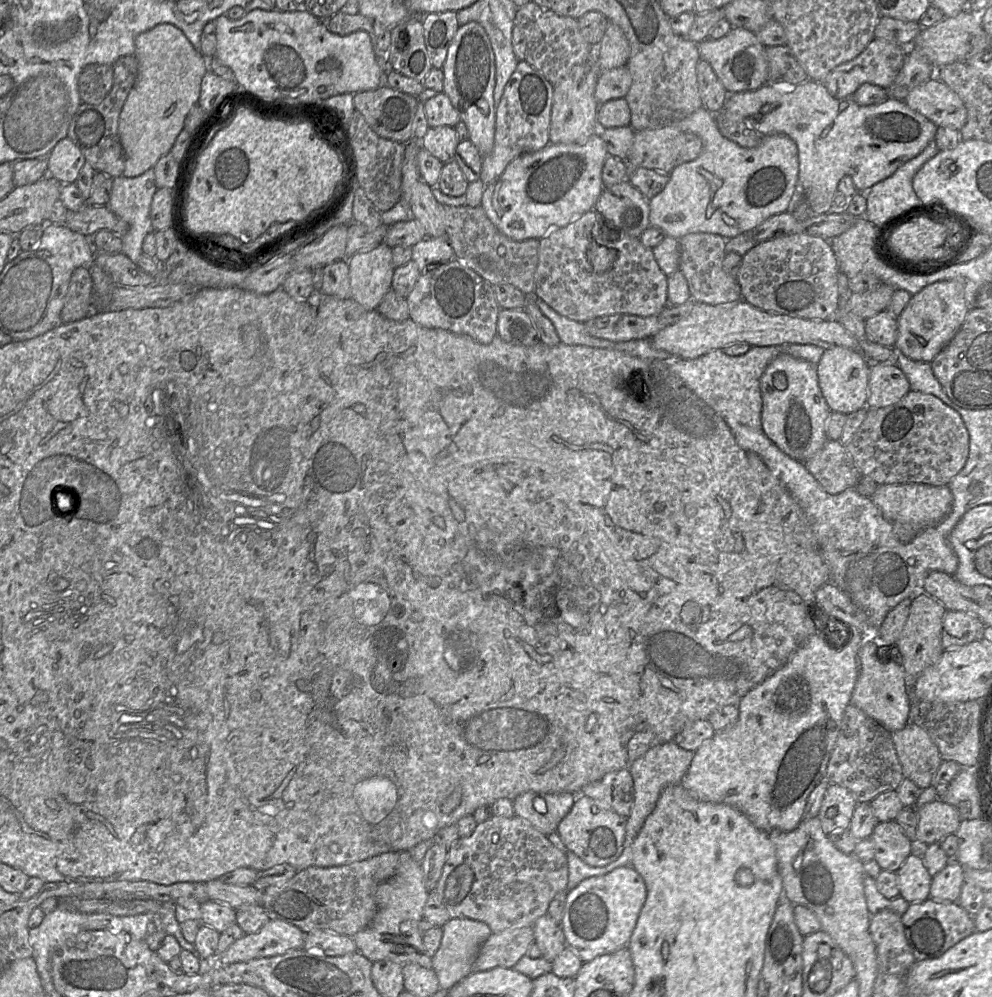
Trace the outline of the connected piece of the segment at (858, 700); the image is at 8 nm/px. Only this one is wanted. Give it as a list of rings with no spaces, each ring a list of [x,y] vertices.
[[[877,631],[869,634],[859,650],[860,673],[850,703],[893,733],[909,724],[911,711],[909,679],[902,666],[900,654],[890,662],[881,662],[878,659],[877,650],[883,645],[876,637]]]

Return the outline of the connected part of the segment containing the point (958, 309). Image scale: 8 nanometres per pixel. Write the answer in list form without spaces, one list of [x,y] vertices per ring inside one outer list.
[[[965,279],[935,282],[911,296],[897,317],[897,339],[894,350],[917,362],[931,363],[954,338],[968,313],[964,298]]]

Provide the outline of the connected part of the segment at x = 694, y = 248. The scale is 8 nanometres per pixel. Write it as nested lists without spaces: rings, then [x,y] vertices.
[[[699,232],[687,234],[679,240],[679,270],[688,282],[691,299],[710,305],[731,303],[742,299],[737,278],[726,273],[723,268],[726,255],[726,239],[724,237],[718,234]]]

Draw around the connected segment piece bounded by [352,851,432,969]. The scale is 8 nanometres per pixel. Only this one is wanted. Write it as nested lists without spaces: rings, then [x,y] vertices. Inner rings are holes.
[[[402,851],[395,874],[380,883],[375,893],[377,912],[371,923],[352,936],[357,952],[371,962],[390,960],[401,964],[417,963],[432,968],[430,957],[423,944],[423,935],[419,923],[423,919],[423,910],[429,891],[425,885],[421,863],[416,861],[409,851]]]

